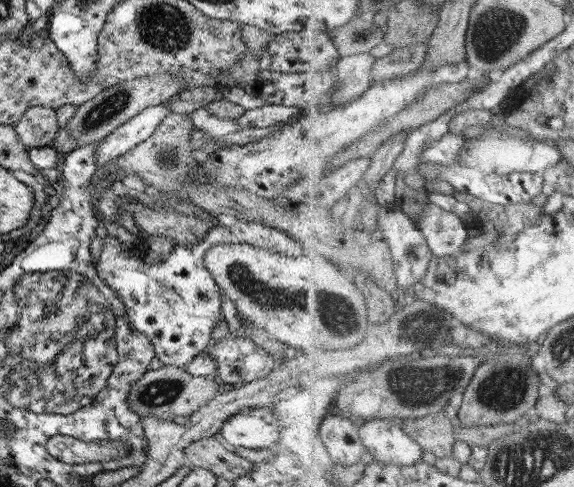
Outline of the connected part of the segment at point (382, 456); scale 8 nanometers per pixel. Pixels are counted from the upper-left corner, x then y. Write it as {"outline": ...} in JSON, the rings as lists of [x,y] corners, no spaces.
{"outline":[[[396,418],[368,420],[359,427],[365,447],[374,460],[386,464],[421,464],[425,450],[402,427]]]}

